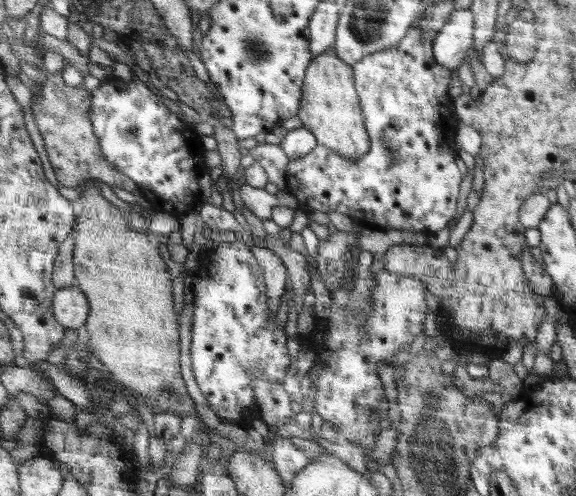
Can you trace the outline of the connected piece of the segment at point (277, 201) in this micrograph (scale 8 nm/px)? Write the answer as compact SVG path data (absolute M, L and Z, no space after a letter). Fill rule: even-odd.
M248 183L240 186L239 191L246 208L258 218L259 222L272 219L272 209L276 206L288 206L294 209L298 206L296 198L285 191L270 194L266 189L250 186Z

